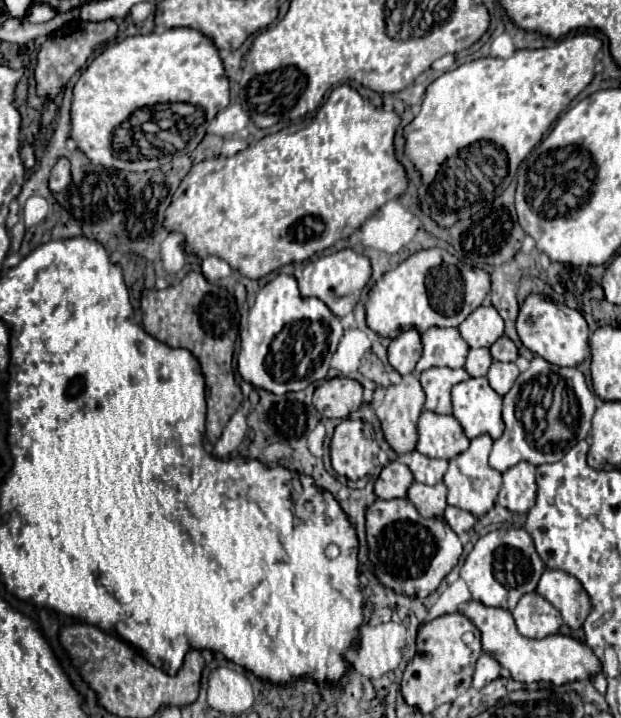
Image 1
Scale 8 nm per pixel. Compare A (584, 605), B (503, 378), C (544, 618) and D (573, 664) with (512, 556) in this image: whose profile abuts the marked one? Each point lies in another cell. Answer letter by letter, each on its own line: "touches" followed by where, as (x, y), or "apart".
A: touches (539, 579)
B: apart
C: touches (521, 597)
D: touches (491, 606)

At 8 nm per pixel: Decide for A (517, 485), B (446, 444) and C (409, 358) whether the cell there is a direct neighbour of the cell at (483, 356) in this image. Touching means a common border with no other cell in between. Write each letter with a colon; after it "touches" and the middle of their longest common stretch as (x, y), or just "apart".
A: apart
B: apart
C: apart

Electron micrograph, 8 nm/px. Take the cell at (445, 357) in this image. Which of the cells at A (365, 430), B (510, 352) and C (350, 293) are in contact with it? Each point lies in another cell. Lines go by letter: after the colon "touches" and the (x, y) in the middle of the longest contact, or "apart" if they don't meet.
A: apart
B: apart
C: apart

